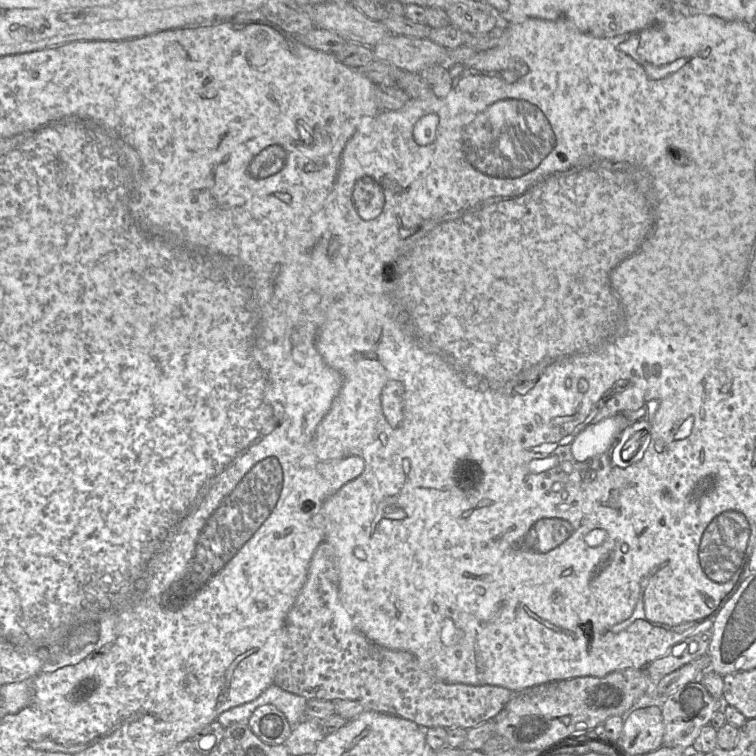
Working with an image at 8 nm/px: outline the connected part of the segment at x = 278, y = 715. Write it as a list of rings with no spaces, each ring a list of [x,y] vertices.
[[[272,704],[257,707],[247,725],[255,736],[270,745],[284,744],[292,731],[285,715]]]

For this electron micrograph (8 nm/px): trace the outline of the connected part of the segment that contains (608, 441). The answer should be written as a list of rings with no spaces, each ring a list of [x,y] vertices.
[[[608,417],[583,430],[571,443],[571,455],[578,462],[604,454],[611,449],[619,432],[621,422]]]

